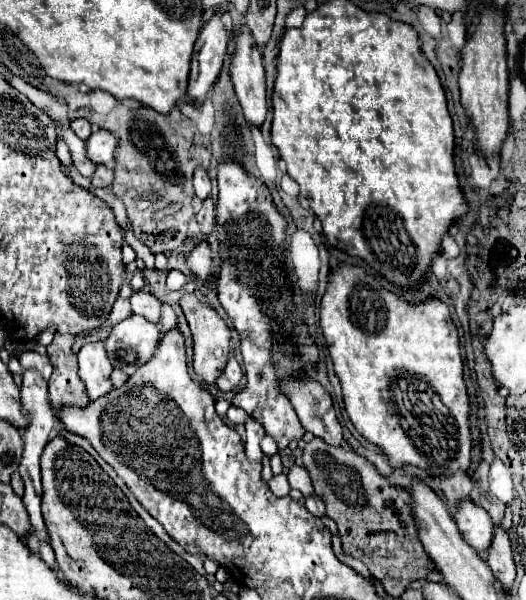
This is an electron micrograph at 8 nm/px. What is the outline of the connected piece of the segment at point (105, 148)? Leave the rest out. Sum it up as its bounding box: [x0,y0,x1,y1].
[85,130,117,164]

